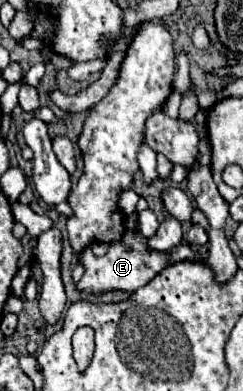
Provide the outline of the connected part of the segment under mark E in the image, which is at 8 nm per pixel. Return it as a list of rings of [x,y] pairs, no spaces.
[[[127,217],[127,233],[123,235],[123,239],[119,243],[111,243],[109,251],[103,257],[95,257],[91,253],[91,247],[87,247],[79,261],[85,265],[85,275],[81,277],[81,281],[77,283],[77,289],[81,293],[93,293],[93,295],[101,295],[107,291],[137,291],[139,287],[147,285],[155,275],[159,275],[167,265],[171,265],[173,261],[161,253],[155,251],[147,245],[147,239],[141,235],[141,231],[133,231],[137,229],[137,223],[133,217]]]

